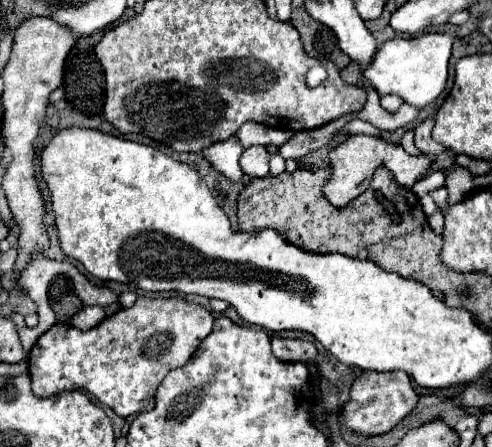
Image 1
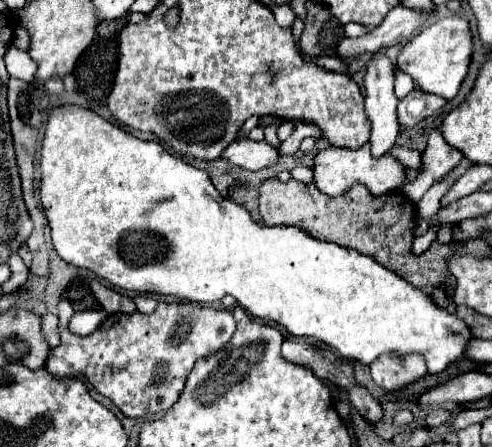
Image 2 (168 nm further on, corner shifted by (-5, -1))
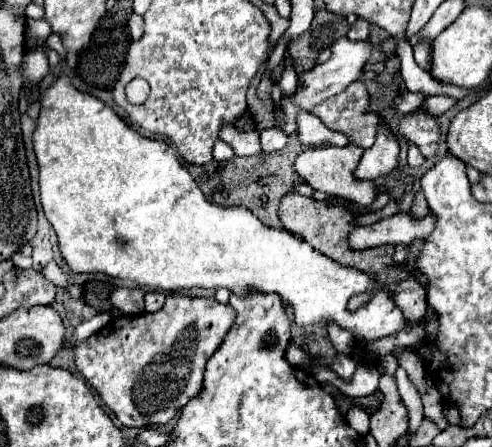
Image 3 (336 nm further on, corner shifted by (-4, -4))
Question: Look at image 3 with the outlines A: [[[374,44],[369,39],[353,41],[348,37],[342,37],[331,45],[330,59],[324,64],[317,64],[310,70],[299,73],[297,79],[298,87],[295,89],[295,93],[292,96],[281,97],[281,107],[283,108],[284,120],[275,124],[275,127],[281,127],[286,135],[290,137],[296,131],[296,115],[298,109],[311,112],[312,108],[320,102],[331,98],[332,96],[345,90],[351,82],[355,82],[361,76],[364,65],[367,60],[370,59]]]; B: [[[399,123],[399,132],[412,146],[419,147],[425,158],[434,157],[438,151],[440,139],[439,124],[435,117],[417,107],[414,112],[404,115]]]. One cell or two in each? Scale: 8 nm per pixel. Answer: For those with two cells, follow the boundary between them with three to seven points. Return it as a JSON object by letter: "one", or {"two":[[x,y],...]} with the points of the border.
{"A":"one","B":"one"}

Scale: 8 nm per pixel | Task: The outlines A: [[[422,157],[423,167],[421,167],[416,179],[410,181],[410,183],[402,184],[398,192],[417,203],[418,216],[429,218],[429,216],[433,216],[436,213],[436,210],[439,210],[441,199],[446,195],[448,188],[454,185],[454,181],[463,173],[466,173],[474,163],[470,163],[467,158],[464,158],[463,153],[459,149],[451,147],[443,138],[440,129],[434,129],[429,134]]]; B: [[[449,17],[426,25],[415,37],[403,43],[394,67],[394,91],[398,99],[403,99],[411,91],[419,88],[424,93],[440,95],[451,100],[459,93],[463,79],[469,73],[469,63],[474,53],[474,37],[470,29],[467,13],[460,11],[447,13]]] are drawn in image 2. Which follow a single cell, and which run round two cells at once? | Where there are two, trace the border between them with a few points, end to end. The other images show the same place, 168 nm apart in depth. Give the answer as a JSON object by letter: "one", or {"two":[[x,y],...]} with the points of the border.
{"A":{"two":[[464,159],[442,181],[434,183],[417,203]]},"B":{"two":[[397,65],[410,76],[416,87]]}}

